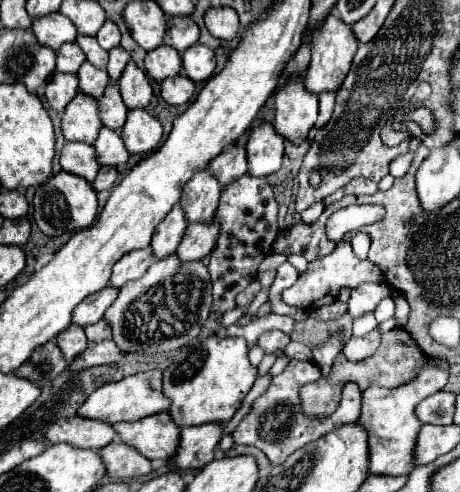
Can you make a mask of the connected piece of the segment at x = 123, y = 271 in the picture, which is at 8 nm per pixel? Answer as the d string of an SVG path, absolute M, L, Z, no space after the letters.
M150 247L138 249L134 253L128 253L126 257L122 257L114 265L114 273L110 277L110 287L120 289L124 283L140 279L146 273L146 269L150 267L150 263L152 263L150 261Z

